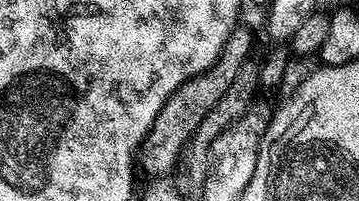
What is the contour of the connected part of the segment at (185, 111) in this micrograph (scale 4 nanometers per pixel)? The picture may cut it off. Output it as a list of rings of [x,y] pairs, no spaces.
[[[243,25],[236,27],[213,66],[205,69],[200,75],[186,79],[172,93],[169,101],[165,101],[161,113],[153,121],[149,133],[143,138],[143,143],[137,152],[138,170],[142,174],[144,171],[151,181],[159,181],[155,179],[169,174],[175,166],[175,170],[180,166],[187,149],[187,143],[193,137],[193,133],[197,133],[201,121],[205,121],[205,116],[212,111],[213,105],[217,105],[217,101],[221,101],[221,97],[229,90],[229,85],[233,85],[237,73],[241,73],[241,69],[248,66],[249,59],[247,57],[251,53],[251,35],[245,27]]]

